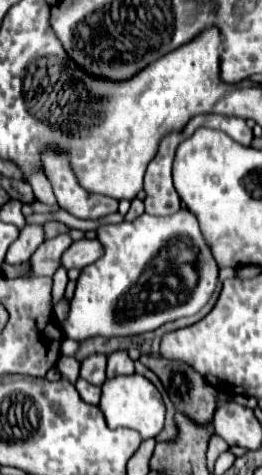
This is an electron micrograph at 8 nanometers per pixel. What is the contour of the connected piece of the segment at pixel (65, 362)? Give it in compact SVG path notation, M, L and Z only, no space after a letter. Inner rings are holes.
M61 356L57 368L63 377L66 377L73 385L79 377L80 362L73 356Z

